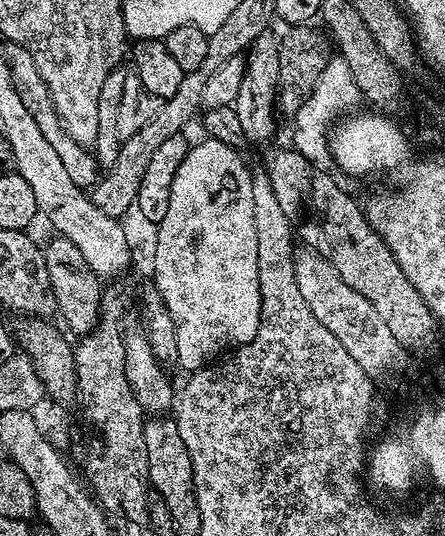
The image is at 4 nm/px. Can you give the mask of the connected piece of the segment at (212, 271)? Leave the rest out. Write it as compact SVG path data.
M206 137L205 142L190 145L183 164L179 164L179 172L175 172L175 184L171 184L171 204L167 208L167 216L163 216L161 222L156 223L157 247L153 250L153 274L152 282L159 288L159 296L167 304L167 312L171 312L171 320L175 320L175 336L179 356L177 366L185 369L185 372L202 370L214 360L220 359L226 352L239 346L245 346L259 332L261 323L261 293L259 292L259 240L255 228L255 200L253 199L253 176L251 166L241 159L242 151L236 146L228 146L219 140Z

